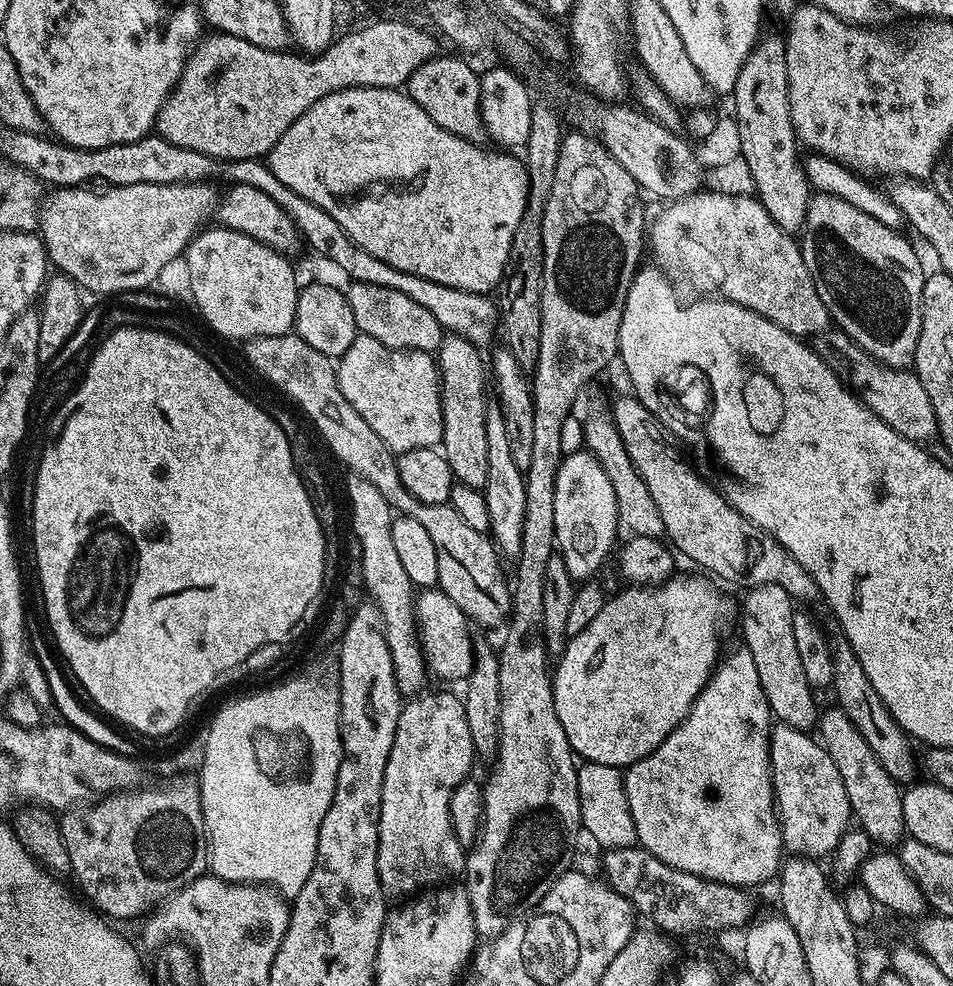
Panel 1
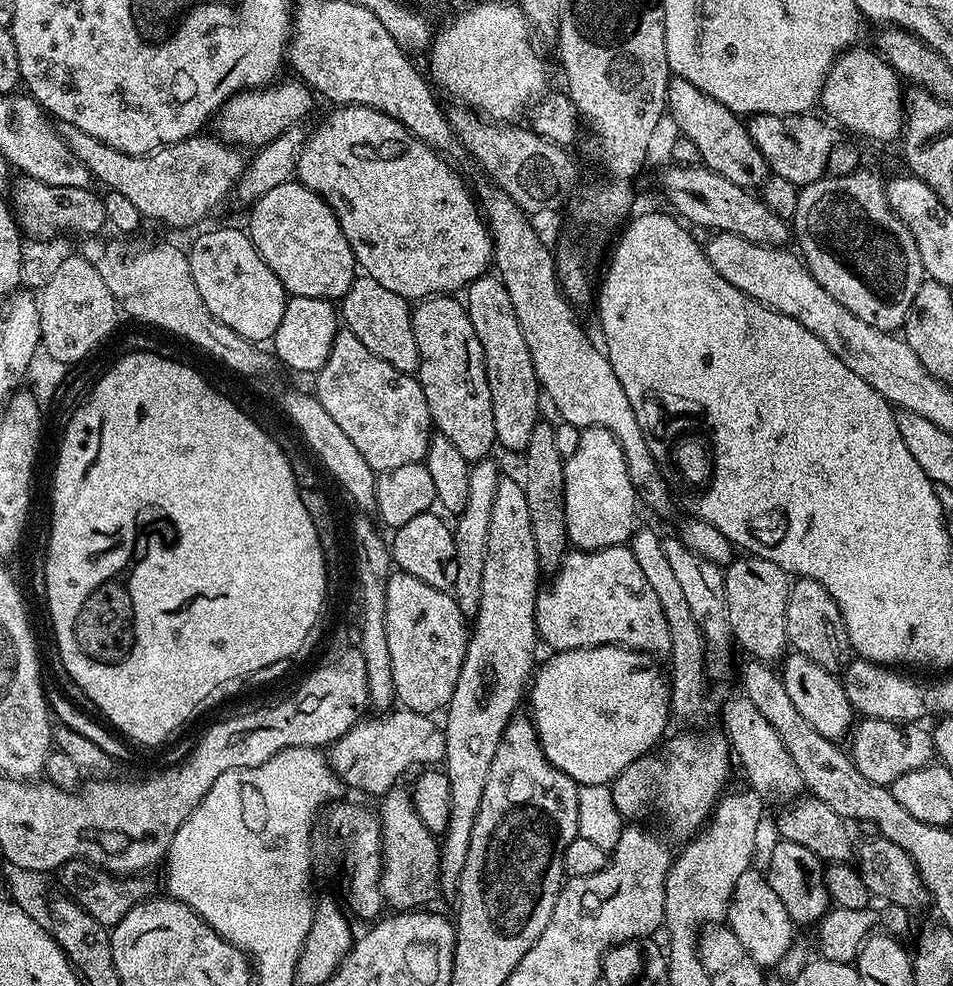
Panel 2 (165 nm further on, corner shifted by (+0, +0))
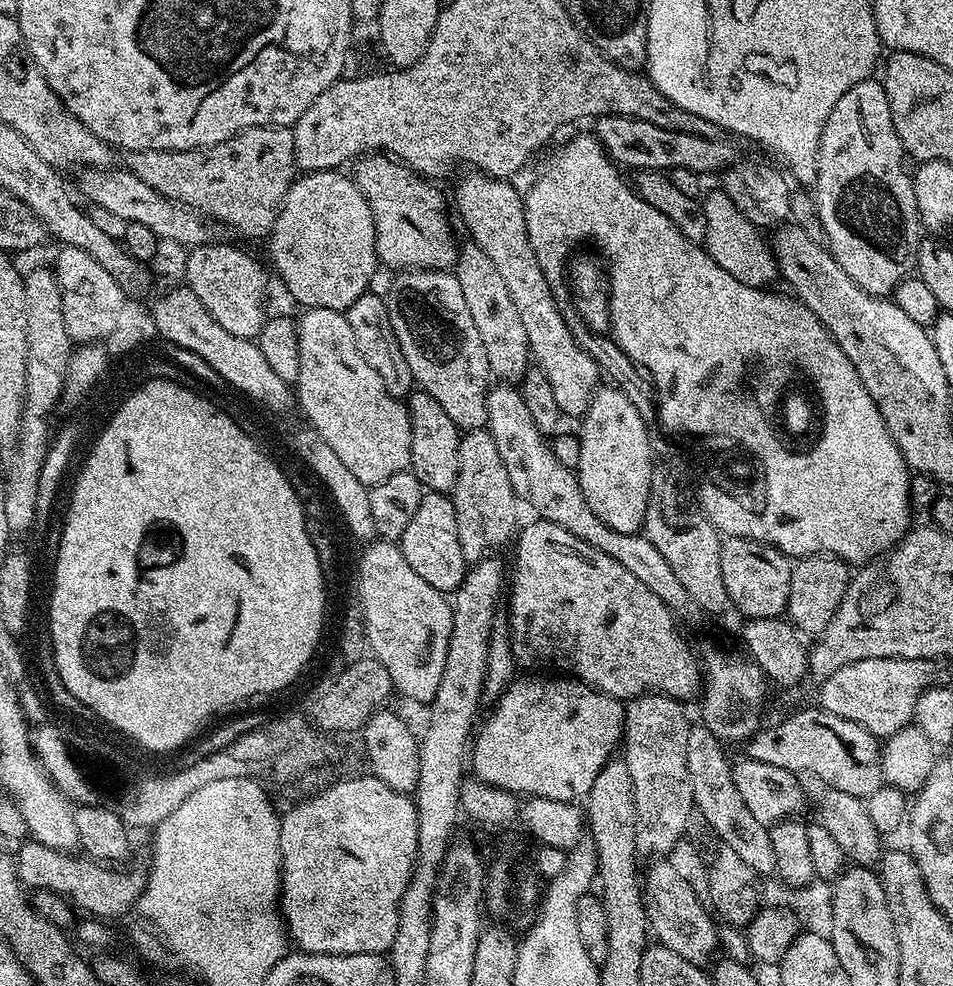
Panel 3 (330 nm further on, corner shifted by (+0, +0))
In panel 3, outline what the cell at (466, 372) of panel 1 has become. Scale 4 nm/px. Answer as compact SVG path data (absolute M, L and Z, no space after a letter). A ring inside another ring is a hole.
M431 268L400 270L393 276L396 277L386 291L390 326L394 326L394 338L398 338L402 358L406 358L406 366L410 366L415 387L436 399L461 430L485 427L488 423L486 398L490 387L486 346L482 346L482 338L478 338L478 326L474 326L474 317L466 307L458 278L451 271Z

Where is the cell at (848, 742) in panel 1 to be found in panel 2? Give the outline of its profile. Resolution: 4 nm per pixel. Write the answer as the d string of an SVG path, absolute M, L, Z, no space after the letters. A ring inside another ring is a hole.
M795 650L789 651L783 657L783 664L784 668L779 669L780 678L786 686L786 694L790 694L790 702L794 702L798 714L802 714L802 718L806 718L806 722L810 722L810 726L814 726L814 730L818 730L818 734L822 734L822 738L840 742L845 735L845 739L854 724L854 719L852 720L854 709L850 698L846 698L843 679L835 672L822 670L822 666L818 666L818 662L810 662L810 658L806 658L806 654Z

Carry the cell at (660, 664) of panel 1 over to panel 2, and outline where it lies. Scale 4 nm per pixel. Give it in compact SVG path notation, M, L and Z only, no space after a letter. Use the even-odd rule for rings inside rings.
M603 644L597 648L579 648L578 650L566 650L565 652L553 651L551 655L552 657L541 668L539 665L535 669L530 680L530 696L532 692L530 715L540 739L542 750L548 761L558 770L565 772L575 784L611 785L616 776L622 774L622 770L626 770L626 766L630 766L636 760L641 760L642 757L649 755L661 743L660 735L667 730L668 720L670 721L668 684L665 681L660 681L660 668L652 661L655 659L649 653L636 652L632 648L621 648L619 644Z

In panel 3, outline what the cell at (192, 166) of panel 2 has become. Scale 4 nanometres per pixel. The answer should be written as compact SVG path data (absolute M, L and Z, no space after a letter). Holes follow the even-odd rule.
M288 126L247 128L228 140L205 148L177 152L138 150L124 152L122 158L123 167L142 178L146 186L158 190L158 194L179 204L187 204L192 211L217 225L225 224L260 241L272 233L286 194L298 175L294 134Z

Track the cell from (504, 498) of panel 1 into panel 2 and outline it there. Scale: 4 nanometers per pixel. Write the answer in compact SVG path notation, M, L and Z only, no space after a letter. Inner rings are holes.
M502 478L498 482L498 490L494 490L494 506L490 506L490 538L488 539L488 549L486 550L486 567L482 569L482 598L478 602L478 614L474 617L474 623L471 625L468 634L468 649L462 662L462 670L458 674L458 682L454 686L451 696L447 697L446 708L448 704L448 717L442 720L442 729L445 736L445 756L442 763L443 771L448 773L450 782L450 822L442 834L442 843L440 844L440 878L445 889L455 889L460 883L462 866L466 866L466 854L470 850L470 834L474 830L474 818L478 818L478 806L482 806L482 790L486 790L486 778L490 775L490 762L494 762L494 750L498 750L498 742L506 730L508 720L517 713L516 706L520 702L520 695L525 695L526 685L534 672L534 663L532 664L532 655L536 652L538 645L538 633L536 630L536 593L542 587L542 569L540 559L534 550L534 530L530 530L530 505L526 503L526 494L524 485L519 479L508 480Z

